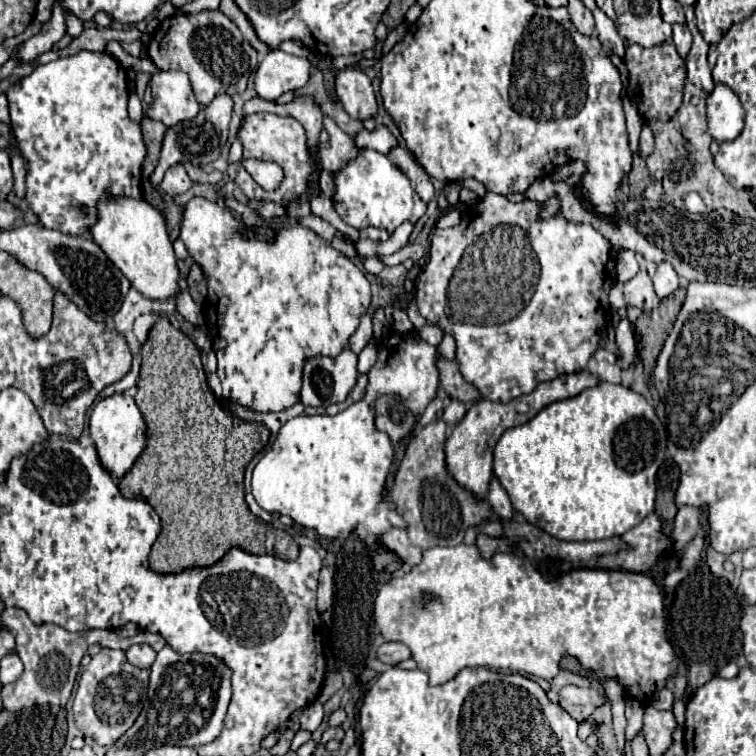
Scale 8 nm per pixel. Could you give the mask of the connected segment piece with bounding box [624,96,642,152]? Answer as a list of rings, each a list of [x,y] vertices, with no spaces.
[[[624,96],[624,114],[626,114],[626,126],[628,126],[628,140],[630,140],[630,150],[638,150],[638,136],[642,128],[642,118],[636,110],[636,106]]]

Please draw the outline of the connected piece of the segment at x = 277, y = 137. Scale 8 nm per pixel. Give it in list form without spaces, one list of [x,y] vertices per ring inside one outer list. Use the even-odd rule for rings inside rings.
[[[250,114],[246,116],[246,120],[242,122],[242,128],[238,132],[238,138],[244,144],[244,158],[258,158],[258,160],[272,160],[276,164],[280,164],[280,168],[284,170],[284,180],[282,184],[274,190],[274,192],[266,192],[262,190],[252,176],[246,172],[246,168],[242,166],[242,162],[234,162],[228,166],[228,176],[242,188],[242,192],[248,198],[256,198],[256,200],[272,200],[278,204],[288,206],[294,198],[312,198],[314,190],[310,186],[310,182],[316,176],[314,172],[314,164],[308,156],[308,146],[306,146],[306,134],[304,128],[298,120],[290,118],[290,116],[278,116],[278,114]]]

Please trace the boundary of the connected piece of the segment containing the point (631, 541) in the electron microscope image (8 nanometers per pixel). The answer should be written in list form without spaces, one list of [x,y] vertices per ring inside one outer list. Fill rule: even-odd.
[[[656,512],[646,516],[636,528],[620,536],[624,548],[616,554],[604,554],[598,558],[598,568],[650,572],[662,560],[664,550],[672,550],[672,540],[662,532],[662,522]]]

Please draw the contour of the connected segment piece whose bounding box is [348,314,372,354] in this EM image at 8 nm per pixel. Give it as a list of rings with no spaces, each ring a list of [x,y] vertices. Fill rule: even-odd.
[[[364,314],[362,320],[360,320],[358,330],[350,336],[350,344],[348,346],[350,346],[350,350],[354,354],[360,354],[362,348],[370,342],[370,338],[372,338],[372,318],[368,314]]]

